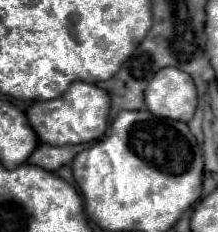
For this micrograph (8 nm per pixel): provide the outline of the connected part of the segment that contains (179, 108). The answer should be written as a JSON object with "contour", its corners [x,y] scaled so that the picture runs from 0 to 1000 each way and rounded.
{"contour":[[[752,293],[716,310],[661,388],[670,466],[734,509],[789,509],[817,526],[862,526],[890,500],[908,422],[899,371],[862,319],[807,293]]]}

